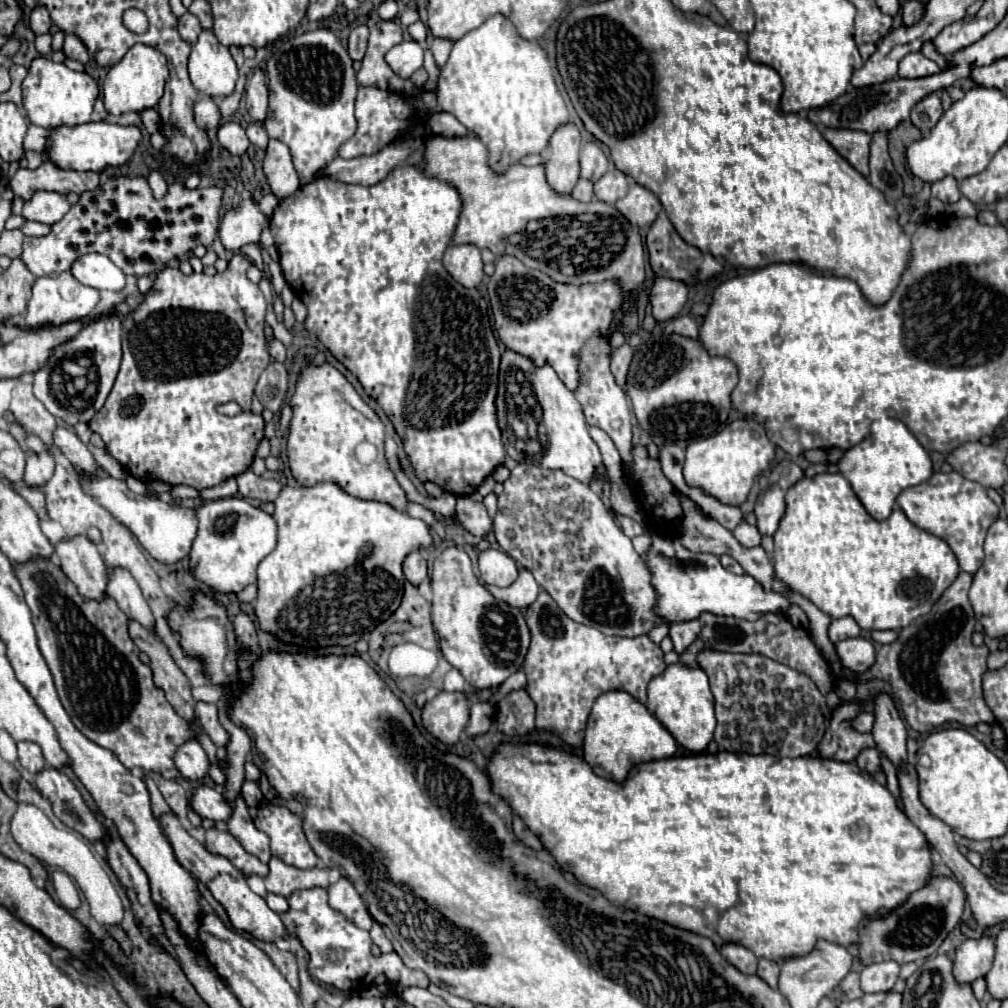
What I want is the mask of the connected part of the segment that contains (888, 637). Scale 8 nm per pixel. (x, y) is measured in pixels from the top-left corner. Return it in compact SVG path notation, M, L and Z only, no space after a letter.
M874 630L872 632L872 640L874 642L880 642L880 644L890 644L898 638L898 630Z

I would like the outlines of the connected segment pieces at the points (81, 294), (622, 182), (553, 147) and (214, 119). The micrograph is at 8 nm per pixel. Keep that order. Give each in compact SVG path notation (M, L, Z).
M62 272L56 278L38 278L32 286L32 296L26 304L26 330L38 330L46 326L62 326L76 320L86 320L94 316L96 304L100 302L100 292L96 288L80 284L70 272Z
M612 170L606 176L602 176L602 180L594 182L596 198L606 204L614 204L622 196L626 196L626 190L628 190L628 178L620 170Z
M564 124L558 128L550 140L550 152L546 162L546 180L554 192L568 196L578 178L578 152L580 152L580 132L574 124Z
M202 96L202 100L194 106L194 114L196 114L196 120L198 124L208 130L208 132L216 132L220 128L220 122L222 122L222 114L220 114L220 108L216 104L216 100L212 96Z

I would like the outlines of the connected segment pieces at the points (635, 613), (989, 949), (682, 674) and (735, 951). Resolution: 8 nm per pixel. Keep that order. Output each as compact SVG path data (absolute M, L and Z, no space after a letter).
M528 462L516 464L504 482L504 492L498 496L494 536L498 546L522 568L530 570L536 582L572 620L614 636L648 634L660 620L654 612L656 592L650 584L650 572L642 564L640 554L632 548L630 538L616 526L614 516L604 508L590 486L566 476L562 470L540 468Z
M982 936L978 940L964 940L954 952L952 974L958 984L972 984L984 978L994 960L994 940Z
M680 662L668 666L662 672L662 676L650 680L646 708L676 738L676 742L690 752L704 752L708 744L714 740L714 730L716 730L714 696L710 692L708 676L700 668L694 670Z
M724 944L720 948L720 954L732 964L736 966L742 974L756 974L756 966L758 966L758 958L744 946L740 944Z

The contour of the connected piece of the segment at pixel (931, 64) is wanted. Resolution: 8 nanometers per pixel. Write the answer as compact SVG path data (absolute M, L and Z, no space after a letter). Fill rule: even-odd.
M922 52L908 54L906 58L902 58L900 68L898 68L900 78L926 78L926 76L932 76L938 72L940 72L938 64L930 58L926 58Z

